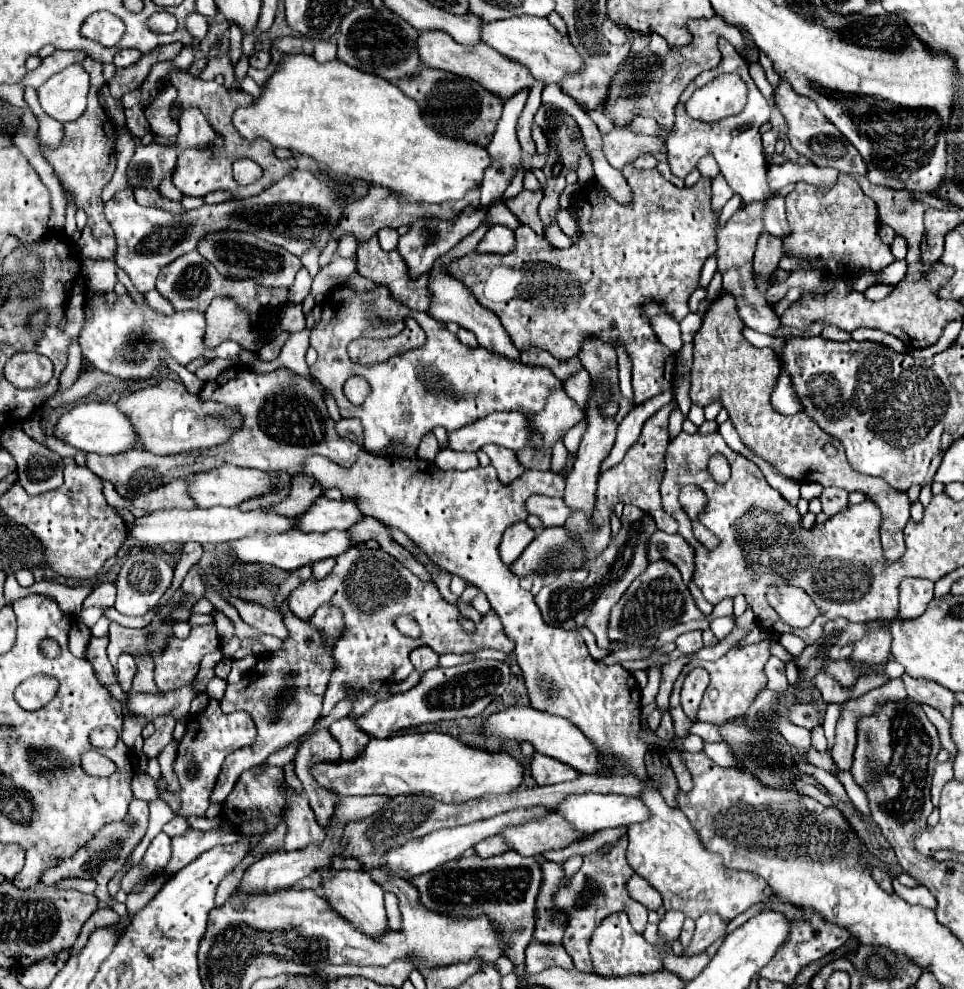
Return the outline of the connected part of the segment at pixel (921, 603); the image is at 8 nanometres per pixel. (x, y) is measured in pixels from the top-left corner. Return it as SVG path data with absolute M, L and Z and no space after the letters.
M904 579L900 583L900 617L918 617L926 611L934 597L934 581L930 579Z

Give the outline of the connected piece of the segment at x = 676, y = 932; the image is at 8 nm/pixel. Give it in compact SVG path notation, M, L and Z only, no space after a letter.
M668 911L666 917L658 923L658 935L666 943L666 947L672 947L672 943L680 937L684 923L684 915L678 911Z

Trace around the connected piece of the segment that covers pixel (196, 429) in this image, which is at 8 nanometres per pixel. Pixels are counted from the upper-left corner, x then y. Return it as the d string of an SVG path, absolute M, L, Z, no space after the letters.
M170 377L158 381L156 385L122 395L116 407L134 425L138 441L136 449L154 455L172 455L220 445L230 437L234 429L242 425L236 411L230 411L228 407L222 407L222 403L216 401L200 401L196 395L190 395L180 381L174 381Z

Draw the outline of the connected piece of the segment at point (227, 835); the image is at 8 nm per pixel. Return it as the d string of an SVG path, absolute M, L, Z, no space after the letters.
M188 829L184 835L172 837L172 857L170 863L166 865L166 873L174 875L188 863L192 863L202 851L208 851L214 845L224 845L232 843L234 839L240 839L242 835L238 831L228 831L228 829L212 829L212 831L200 831L194 833L194 829Z

